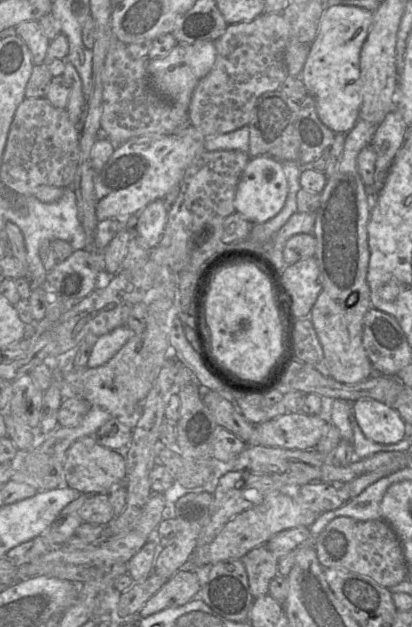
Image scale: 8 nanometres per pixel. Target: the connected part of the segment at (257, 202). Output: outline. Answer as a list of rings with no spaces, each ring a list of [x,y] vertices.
[[[260,155],[251,157],[244,168],[236,189],[236,212],[254,223],[263,223],[275,217],[283,208],[288,195],[288,180],[283,163],[275,157]]]

